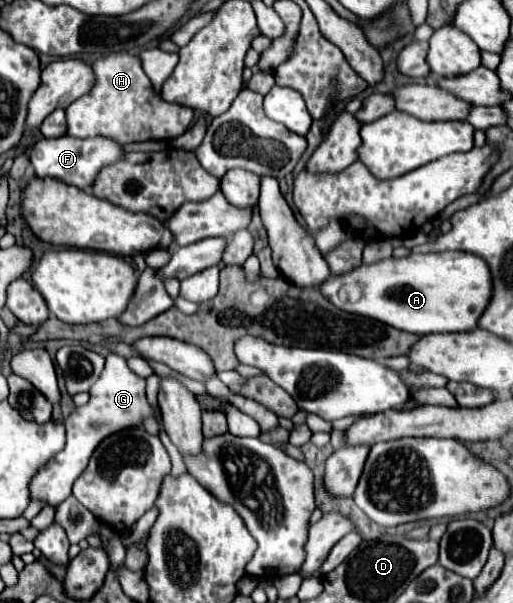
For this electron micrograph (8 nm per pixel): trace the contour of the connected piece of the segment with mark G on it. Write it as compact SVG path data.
M115 352L107 354L105 370L101 372L99 380L93 384L89 394L91 394L89 402L85 406L75 408L73 414L65 420L67 428L65 448L59 454L55 454L45 466L41 466L39 472L33 476L33 482L29 482L31 500L39 500L47 506L61 504L71 494L73 482L85 470L93 450L105 436L129 426L139 426L145 416L153 416L153 410L145 398L145 380L133 374L131 368L127 366L127 358Z

